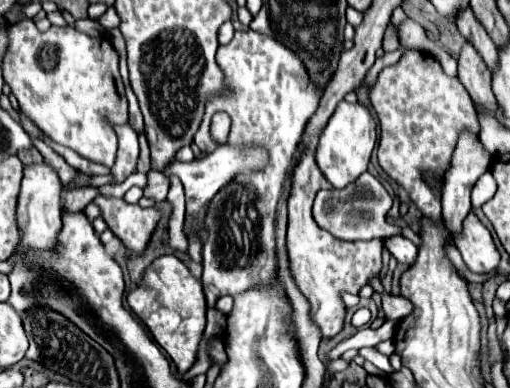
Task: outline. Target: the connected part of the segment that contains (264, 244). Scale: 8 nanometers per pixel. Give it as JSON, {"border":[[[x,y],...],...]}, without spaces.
{"border":[[[247,29],[247,31],[235,31],[235,37],[227,45],[219,45],[217,49],[217,65],[225,73],[225,93],[217,93],[217,97],[209,97],[209,105],[205,105],[205,113],[201,119],[201,125],[195,133],[195,145],[201,151],[215,151],[215,143],[211,141],[209,135],[209,125],[211,117],[217,111],[225,111],[231,117],[231,133],[229,141],[233,145],[239,143],[255,143],[263,145],[271,161],[269,165],[253,175],[239,175],[233,179],[229,185],[221,189],[209,203],[207,211],[207,239],[203,243],[203,291],[207,295],[209,305],[221,295],[237,295],[253,285],[271,285],[277,283],[277,257],[275,257],[275,211],[277,203],[281,199],[283,183],[287,177],[287,171],[293,163],[293,153],[297,143],[301,141],[305,121],[315,113],[317,103],[319,103],[319,93],[317,85],[309,81],[309,73],[305,73],[305,65],[301,65],[301,59],[289,51],[281,41],[273,41],[273,37],[261,37],[257,31]]]}

